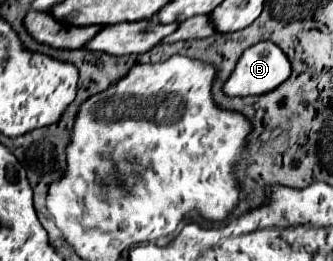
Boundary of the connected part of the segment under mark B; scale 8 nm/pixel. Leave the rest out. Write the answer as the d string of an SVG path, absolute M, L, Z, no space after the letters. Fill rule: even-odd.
M271 41L249 47L237 61L231 77L223 83L227 97L263 95L279 87L291 75L287 55Z

